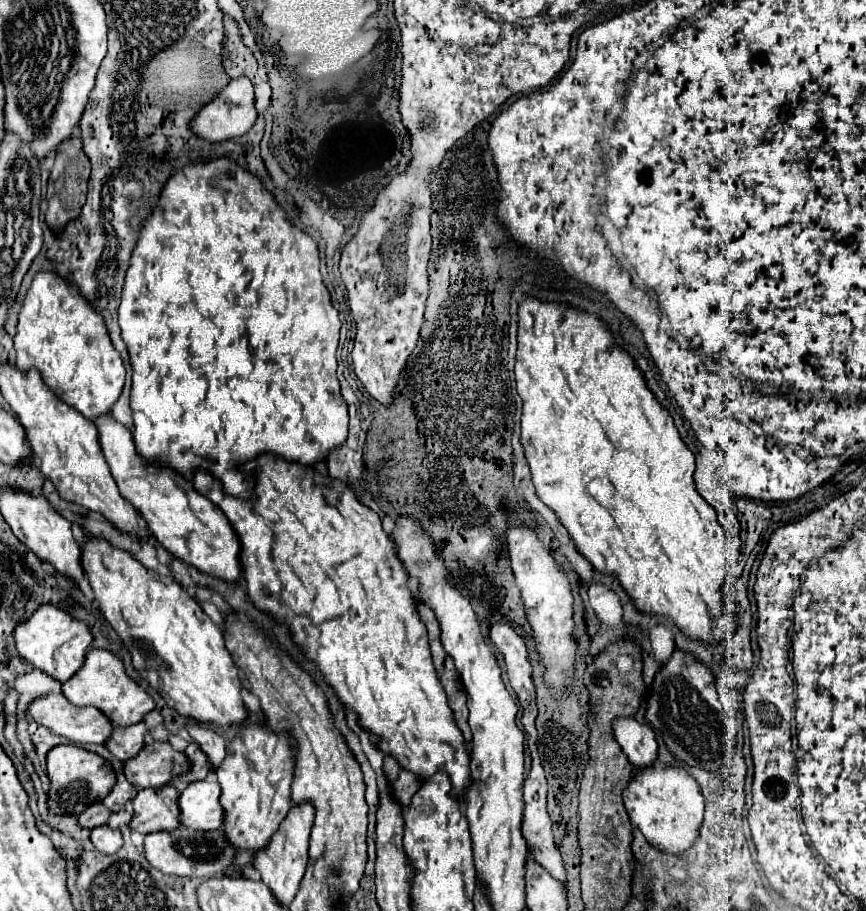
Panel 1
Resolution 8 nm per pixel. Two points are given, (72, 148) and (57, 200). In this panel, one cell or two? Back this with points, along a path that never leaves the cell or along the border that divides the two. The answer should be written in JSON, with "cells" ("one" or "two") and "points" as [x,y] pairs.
{"cells":"one","points":[[65,175]]}

